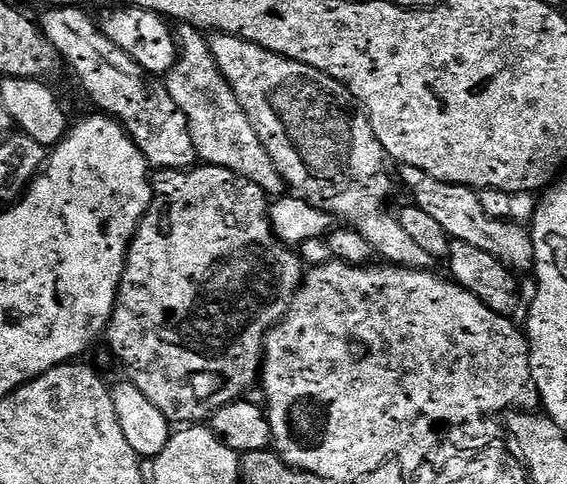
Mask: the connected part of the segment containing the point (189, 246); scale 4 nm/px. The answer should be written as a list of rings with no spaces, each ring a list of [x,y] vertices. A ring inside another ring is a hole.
[[[205,163],[189,169],[163,169],[152,177],[154,198],[150,200],[148,211],[142,217],[134,238],[130,240],[130,250],[126,253],[126,269],[122,272],[122,282],[118,285],[118,300],[114,302],[114,314],[104,334],[110,340],[110,349],[118,356],[118,361],[127,369],[128,379],[144,396],[154,404],[171,423],[202,423],[213,417],[220,407],[245,398],[250,388],[255,388],[262,372],[262,361],[266,347],[266,337],[275,325],[279,325],[294,302],[304,280],[304,262],[291,246],[286,245],[274,234],[272,205],[268,195],[256,183],[228,171]]]

